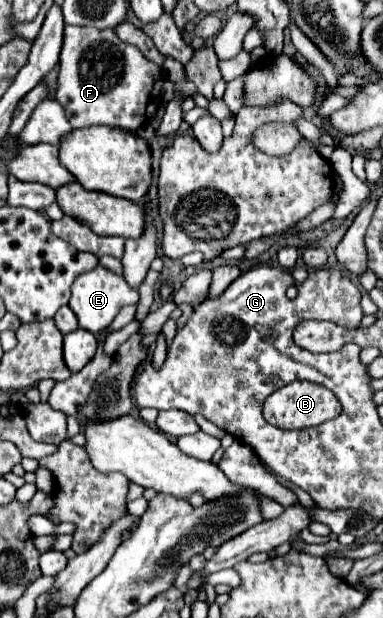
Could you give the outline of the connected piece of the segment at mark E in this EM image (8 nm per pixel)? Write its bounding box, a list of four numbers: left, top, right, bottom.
[69,266,139,334]

